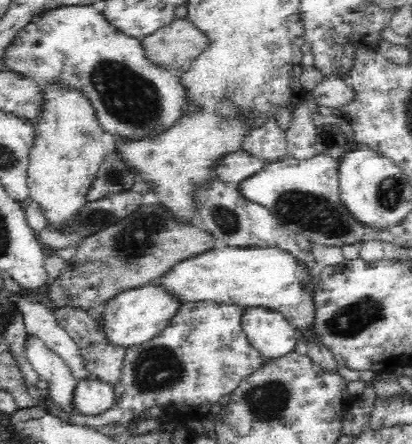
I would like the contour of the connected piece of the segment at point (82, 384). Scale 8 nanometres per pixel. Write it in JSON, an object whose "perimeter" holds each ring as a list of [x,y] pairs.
{"perimeter":[[[89,376],[79,380],[75,389],[77,408],[92,415],[108,410],[115,398],[114,385],[97,377]]]}

